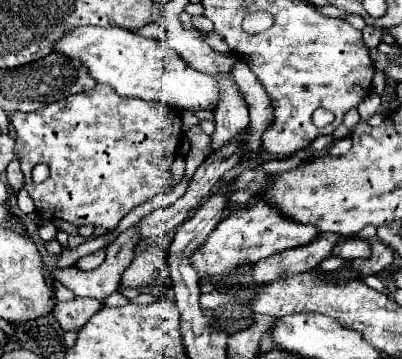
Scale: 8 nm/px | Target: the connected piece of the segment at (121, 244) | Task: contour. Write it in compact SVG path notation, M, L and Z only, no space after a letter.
M129 227L107 247L107 257L97 269L93 271L81 271L77 267L49 269L49 275L61 281L79 297L93 297L103 301L109 293L117 291L121 273L133 261L135 243L137 243L137 231L135 227Z

